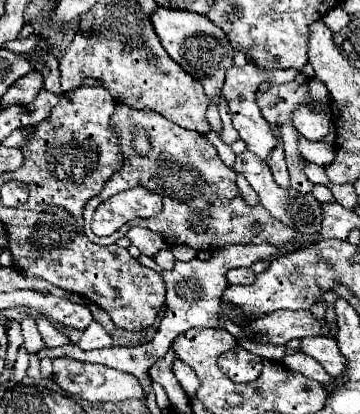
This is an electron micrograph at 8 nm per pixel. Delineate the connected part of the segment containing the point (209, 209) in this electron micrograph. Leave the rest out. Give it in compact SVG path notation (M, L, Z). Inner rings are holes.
M117 103L115 113L111 117L111 129L113 129L113 133L117 133L119 151L125 157L125 161L123 161L123 167L119 171L115 171L113 177L107 181L103 191L99 195L95 195L93 199L89 199L85 205L85 211L83 211L85 233L93 243L97 243L97 245L115 243L133 225L143 225L143 227L155 231L159 237L163 237L163 241L167 245L189 245L197 251L199 249L213 251L213 249L233 245L233 243L245 245L245 243L267 243L267 241L271 241L273 245L285 245L297 237L295 229L283 225L281 221L275 221L271 215L267 215L267 211L261 205L257 205L257 207L245 205L245 201L241 199L239 189L235 185L235 175L237 175L235 169L227 167L221 161L217 149L209 143L209 139L205 135L183 129L177 123L165 119L163 115L159 115L155 111L149 111L149 109L135 111L135 109L129 109L127 105L121 105L121 103ZM133 125L145 127L149 137L151 137L151 151L147 153L147 157L141 157L131 149L129 127L133 127ZM157 175L171 175L171 195L163 197L163 211L161 213L157 213L155 217L149 217L149 219L133 219L133 221L125 223L119 231L115 231L111 237L93 235L89 223L91 223L95 207L101 201L111 197L113 193L119 193L123 189L139 185L141 183L139 179L155 179L155 191L161 193L159 187L163 187L163 181L159 183ZM193 213L203 213L203 215L211 217L207 223L205 235L197 235L189 229L189 217Z

